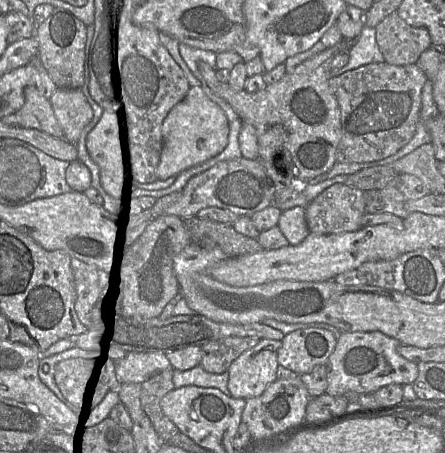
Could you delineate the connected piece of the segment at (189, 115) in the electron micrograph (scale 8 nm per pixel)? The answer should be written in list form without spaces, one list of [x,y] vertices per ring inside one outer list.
[[[201,86],[189,89],[185,98],[176,104],[162,123],[163,148],[159,166],[156,170],[158,180],[176,177],[182,171],[209,160],[222,152],[228,143],[229,124],[223,110],[205,94]]]

